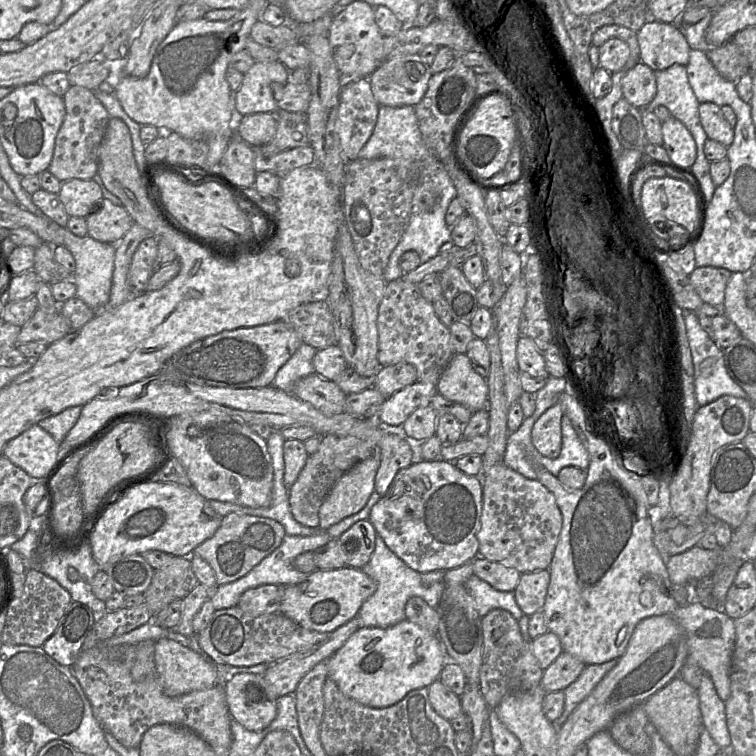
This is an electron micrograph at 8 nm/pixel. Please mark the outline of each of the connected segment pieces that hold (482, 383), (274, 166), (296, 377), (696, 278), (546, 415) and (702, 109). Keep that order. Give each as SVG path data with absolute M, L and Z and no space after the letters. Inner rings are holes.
M466 354L452 356L436 386L439 394L473 413L488 409L487 381L476 373Z
M310 144L279 152L272 156L264 156L255 149L254 167L257 173L268 171L284 175L293 169L311 166L315 163L314 150Z
M302 343L291 358L278 370L272 386L286 393L293 394L295 384L302 378L315 373L313 358L317 350Z
M711 266L696 267L689 280L704 303L721 308L726 285L732 275L727 269Z
M556 403L539 417L531 431L533 446L549 459L556 459L561 453L563 416L561 404Z
M711 102L699 104L699 119L708 139L728 147L734 139L732 127L721 112L721 107Z

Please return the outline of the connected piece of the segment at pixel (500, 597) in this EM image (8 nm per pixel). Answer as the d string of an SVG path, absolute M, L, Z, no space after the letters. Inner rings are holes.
M474 574L468 579L466 588L480 617L497 608L507 610L517 621L524 615L516 603L514 591L498 591Z

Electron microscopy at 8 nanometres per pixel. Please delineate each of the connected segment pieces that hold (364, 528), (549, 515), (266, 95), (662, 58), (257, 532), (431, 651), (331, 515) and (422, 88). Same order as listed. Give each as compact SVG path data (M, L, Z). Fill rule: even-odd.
M359 520L338 538L346 567L362 569L376 546L376 530L369 520Z
M498 463L480 475L483 508L477 533L479 556L513 567L521 574L548 569L563 518L554 495L538 480L530 480Z
M278 60L255 62L244 74L241 87L234 92L235 105L242 115L254 113L277 114L280 109L273 96L272 83L285 85L290 71Z
M648 19L637 32L640 61L653 71L661 71L674 64L686 66L690 47L682 24L664 23Z
M230 513L223 517L215 534L197 546L193 554L208 562L220 586L234 582L248 574L281 545L286 535L284 527L273 519Z
M405 619L389 627L358 629L327 661L328 677L347 697L372 708L385 708L401 701L412 690L439 680L447 663L436 634Z
M378 452L358 462L332 487L319 510L319 527L328 530L364 508L373 491L380 466Z
M420 54L399 55L383 61L370 75L373 95L381 106L416 106L424 97L433 76L431 65Z

